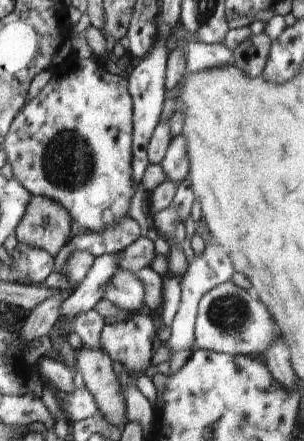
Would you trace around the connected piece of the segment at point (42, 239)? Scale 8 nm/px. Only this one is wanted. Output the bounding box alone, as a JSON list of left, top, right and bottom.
[17,196,72,258]

